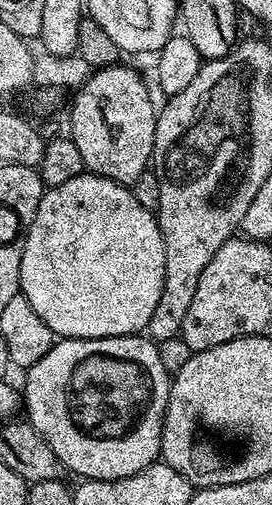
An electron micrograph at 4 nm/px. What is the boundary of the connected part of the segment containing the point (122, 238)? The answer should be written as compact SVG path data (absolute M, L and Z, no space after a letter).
M94 174L62 181L62 185L45 190L42 205L38 205L38 213L26 231L20 291L57 337L105 339L139 335L147 328L164 288L164 238L157 216L140 204L131 186Z

